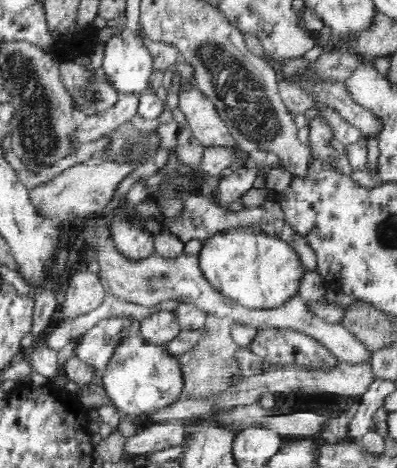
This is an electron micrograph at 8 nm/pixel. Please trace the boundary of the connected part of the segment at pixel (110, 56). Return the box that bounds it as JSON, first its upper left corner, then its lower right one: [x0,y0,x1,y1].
[100,29,153,95]

